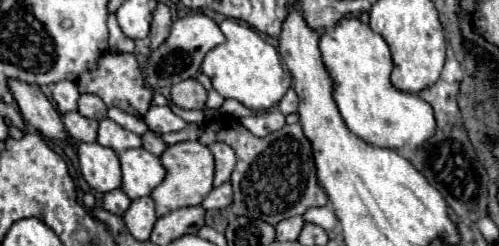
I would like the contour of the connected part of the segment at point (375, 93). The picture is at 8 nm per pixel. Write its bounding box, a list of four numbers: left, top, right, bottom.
[320,18,436,148]

